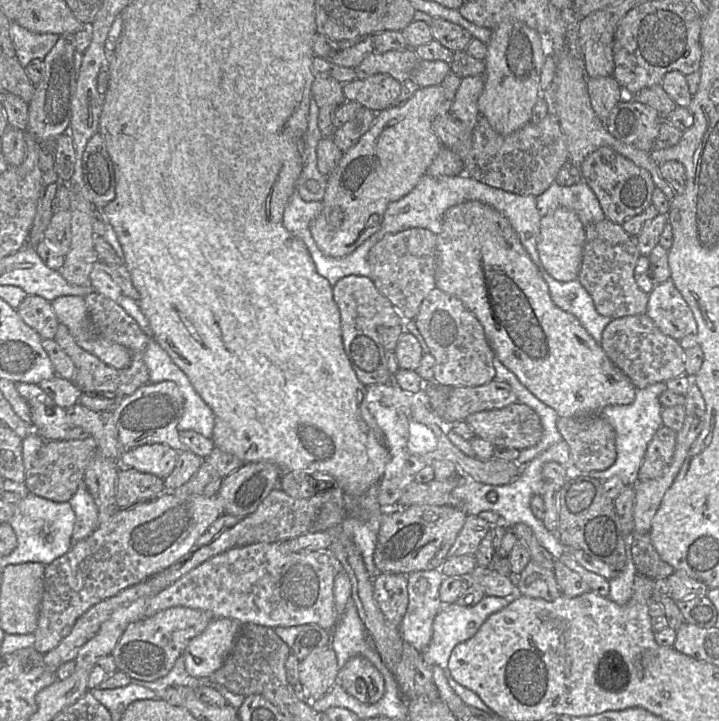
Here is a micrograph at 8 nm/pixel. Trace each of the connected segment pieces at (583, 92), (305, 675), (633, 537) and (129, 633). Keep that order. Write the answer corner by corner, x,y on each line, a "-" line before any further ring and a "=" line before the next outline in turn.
561,60
556,67
557,77
559,77
559,88
557,91
556,115
559,119
560,127
565,135
569,161
576,167
580,167
585,158
602,147
607,147
621,154
634,162
638,167
647,170
656,186
660,189
669,201
676,193
672,187
663,179
660,174
659,164
645,152
630,145
620,142
614,138
606,129
605,122
600,119
591,107
590,98
587,89
587,76
585,68
574,65
569,60
=
330,646
309,654
299,664
299,682
311,700
324,696
338,681
338,664
=
635,531
630,535
631,557
639,574
652,579
667,578
674,568
661,559
655,550
649,534
=
172,607
131,623
123,632
111,653
118,671
131,679
154,681
165,676
175,661
183,655
189,642
201,634
214,617
206,611
187,607

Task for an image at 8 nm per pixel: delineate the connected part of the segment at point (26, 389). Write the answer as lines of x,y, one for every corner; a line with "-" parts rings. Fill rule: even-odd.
16,382
15,387
29,406
34,433
44,440
64,440
69,428
65,409
59,407
38,384

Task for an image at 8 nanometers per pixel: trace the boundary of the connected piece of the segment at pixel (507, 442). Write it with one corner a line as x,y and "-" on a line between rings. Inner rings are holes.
522,403
473,413
465,422
475,437
486,440
493,446
519,451
535,446
543,434
539,416

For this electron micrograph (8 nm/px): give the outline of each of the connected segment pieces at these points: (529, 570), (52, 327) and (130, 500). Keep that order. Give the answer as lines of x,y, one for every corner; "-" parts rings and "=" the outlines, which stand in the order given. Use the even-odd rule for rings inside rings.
530,561
519,576
514,577
516,594
553,601
562,595
554,572
=
27,295
16,308
22,320
41,338
54,339
59,321
51,302
37,295
=
135,469
118,471
115,486
115,503
118,509
153,500
165,492
163,480
155,475

